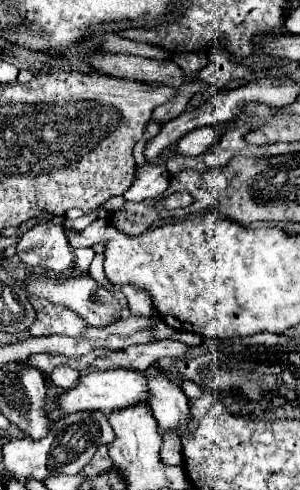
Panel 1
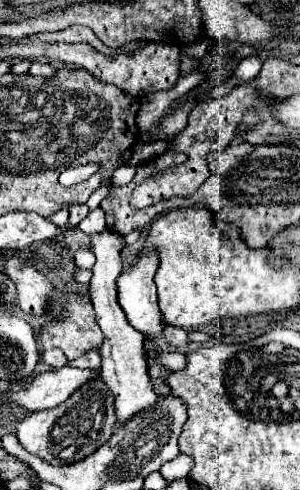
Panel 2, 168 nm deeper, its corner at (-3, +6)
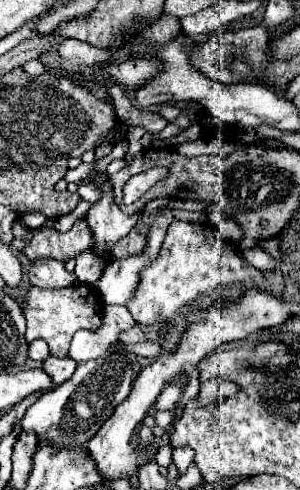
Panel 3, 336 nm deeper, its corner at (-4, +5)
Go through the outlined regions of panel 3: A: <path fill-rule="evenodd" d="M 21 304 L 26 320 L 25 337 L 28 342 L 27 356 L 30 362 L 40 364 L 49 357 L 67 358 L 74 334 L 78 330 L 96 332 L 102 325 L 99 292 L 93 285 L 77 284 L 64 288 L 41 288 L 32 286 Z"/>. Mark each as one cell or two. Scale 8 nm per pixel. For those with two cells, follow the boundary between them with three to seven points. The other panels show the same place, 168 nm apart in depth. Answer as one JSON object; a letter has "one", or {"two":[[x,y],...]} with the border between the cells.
{"A":{"two":[[29,342],[36,338],[41,338],[51,355]]}}

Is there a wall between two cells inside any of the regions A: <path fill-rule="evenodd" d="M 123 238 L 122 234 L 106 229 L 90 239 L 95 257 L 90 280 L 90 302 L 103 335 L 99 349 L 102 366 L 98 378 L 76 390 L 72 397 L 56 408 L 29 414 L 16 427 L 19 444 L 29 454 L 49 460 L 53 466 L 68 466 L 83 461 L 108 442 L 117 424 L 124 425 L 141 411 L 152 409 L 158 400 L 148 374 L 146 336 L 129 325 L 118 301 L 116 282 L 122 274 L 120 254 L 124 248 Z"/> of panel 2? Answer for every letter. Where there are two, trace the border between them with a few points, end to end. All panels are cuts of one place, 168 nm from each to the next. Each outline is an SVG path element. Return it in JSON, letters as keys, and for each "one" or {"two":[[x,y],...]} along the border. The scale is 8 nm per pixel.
{"A":{"two":[[99,376],[105,388],[112,396],[117,423]]}}

